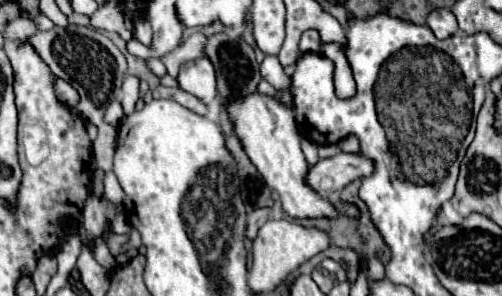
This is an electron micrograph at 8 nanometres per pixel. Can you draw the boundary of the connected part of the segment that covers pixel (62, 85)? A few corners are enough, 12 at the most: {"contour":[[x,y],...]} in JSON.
{"contour":[[54,78],[54,90],[68,108],[78,106],[80,96],[66,80]]}

